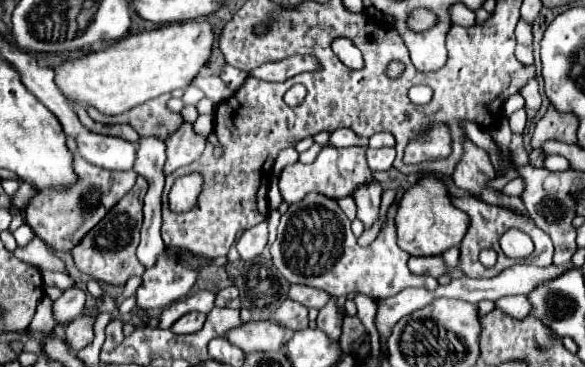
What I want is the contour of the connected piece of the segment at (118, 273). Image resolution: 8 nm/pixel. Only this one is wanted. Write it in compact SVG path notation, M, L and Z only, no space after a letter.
M138 177L136 185L106 213L106 217L82 239L82 243L72 249L72 257L82 273L86 273L98 281L104 281L108 285L124 285L132 275L142 277L144 267L136 259L136 247L140 243L142 205L144 205L146 189L148 189L146 179Z

